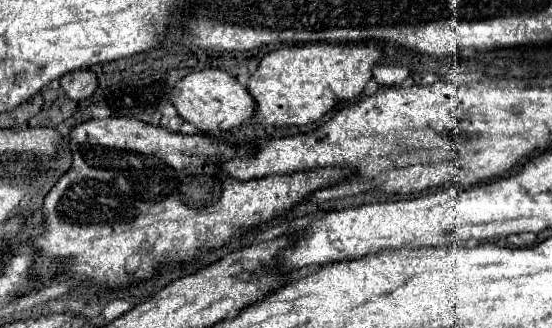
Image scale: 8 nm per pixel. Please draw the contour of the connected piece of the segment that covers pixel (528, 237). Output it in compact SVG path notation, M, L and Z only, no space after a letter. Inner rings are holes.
M515 234L515 236L507 236L507 242L511 246L533 246L535 234Z

